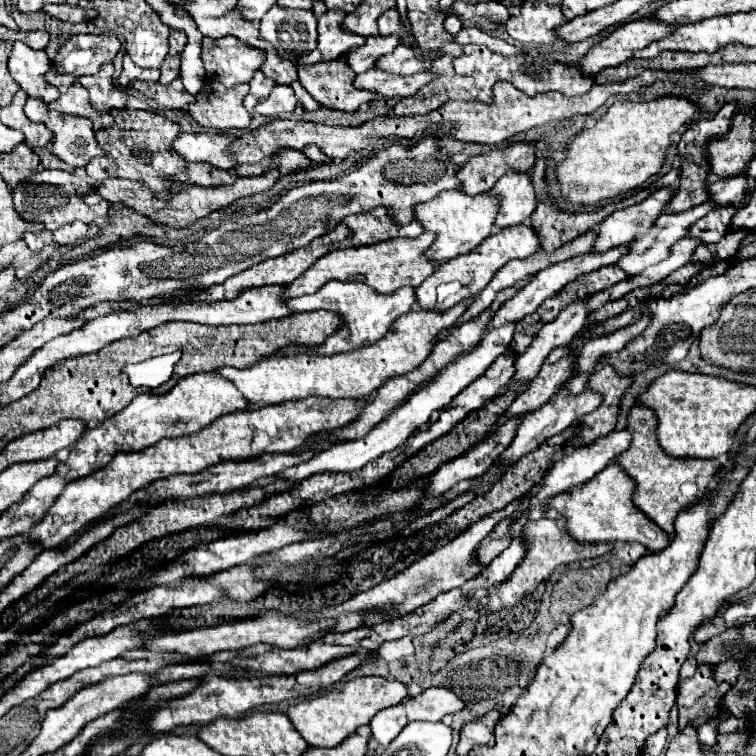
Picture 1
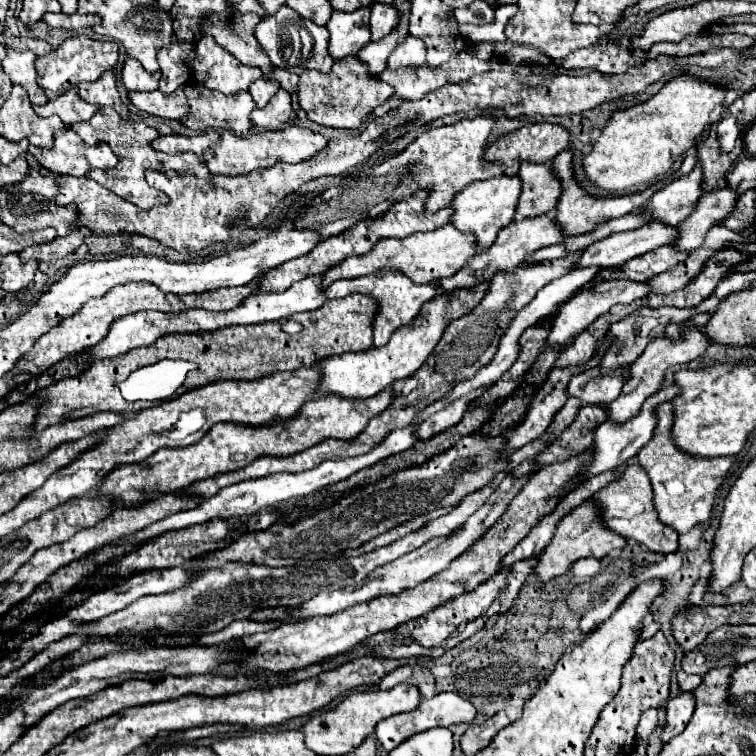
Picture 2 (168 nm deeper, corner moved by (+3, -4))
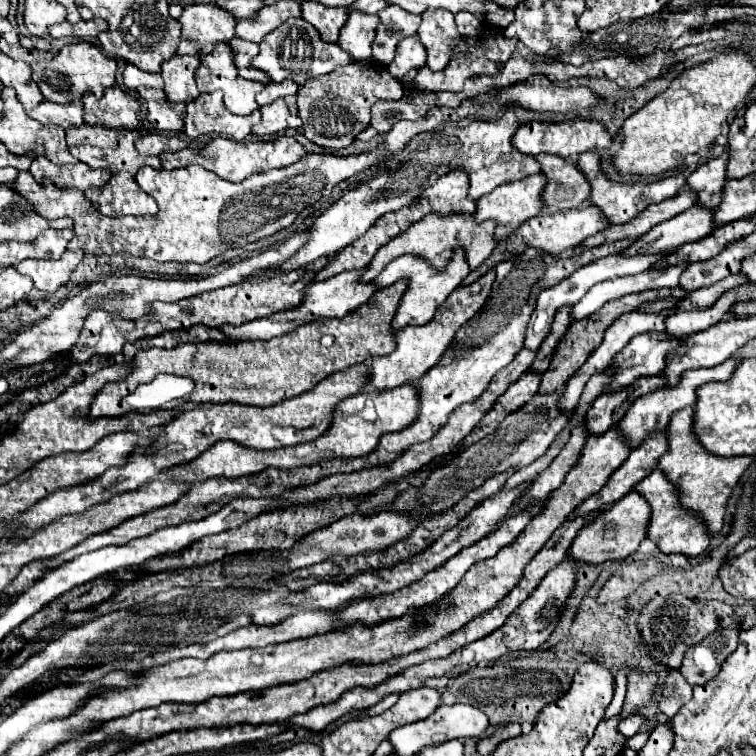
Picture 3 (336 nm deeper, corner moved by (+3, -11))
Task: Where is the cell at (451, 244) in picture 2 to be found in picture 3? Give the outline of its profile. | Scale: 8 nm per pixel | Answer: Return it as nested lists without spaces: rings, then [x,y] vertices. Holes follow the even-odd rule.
[[[430,215],[426,219],[420,219],[418,223],[414,223],[414,227],[408,227],[402,235],[394,237],[388,245],[384,245],[382,249],[378,249],[378,253],[374,255],[366,275],[362,277],[364,281],[374,281],[382,269],[396,257],[406,255],[406,253],[414,253],[420,255],[424,259],[428,259],[436,269],[442,269],[448,259],[454,253],[454,247],[464,247],[466,249],[466,259],[470,269],[476,269],[496,247],[496,239],[494,239],[494,223],[486,221],[486,223],[474,223],[472,215]]]

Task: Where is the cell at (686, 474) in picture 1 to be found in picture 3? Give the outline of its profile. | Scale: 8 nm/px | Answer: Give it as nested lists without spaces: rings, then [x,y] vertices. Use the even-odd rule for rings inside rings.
[[[684,407],[676,411],[670,419],[668,427],[668,439],[670,439],[670,451],[660,459],[658,467],[668,475],[672,483],[678,481],[680,489],[680,501],[686,509],[698,511],[712,533],[718,533],[724,525],[724,513],[728,499],[732,495],[732,489],[738,485],[742,473],[748,469],[750,463],[754,463],[754,457],[718,457],[710,455],[698,439],[694,439],[694,407]]]

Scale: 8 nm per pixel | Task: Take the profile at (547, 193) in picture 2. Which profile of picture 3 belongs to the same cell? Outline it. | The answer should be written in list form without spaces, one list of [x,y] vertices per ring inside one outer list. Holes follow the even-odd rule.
[[[538,155],[542,163],[542,173],[548,177],[548,185],[544,189],[546,207],[556,209],[580,209],[590,197],[590,181],[572,159],[564,159],[560,155]]]

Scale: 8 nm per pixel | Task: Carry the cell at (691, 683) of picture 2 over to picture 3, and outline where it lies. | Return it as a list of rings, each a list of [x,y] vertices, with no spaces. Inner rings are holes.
[[[670,671],[666,683],[662,685],[662,695],[658,699],[658,707],[666,717],[674,717],[678,709],[692,699],[692,685],[686,683],[680,671]]]

